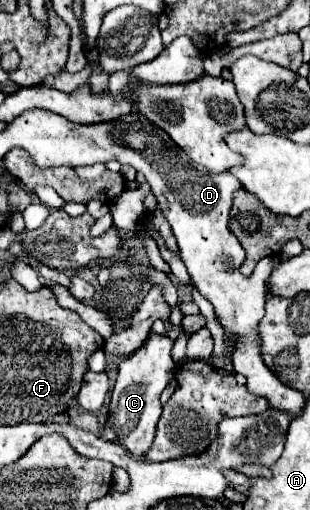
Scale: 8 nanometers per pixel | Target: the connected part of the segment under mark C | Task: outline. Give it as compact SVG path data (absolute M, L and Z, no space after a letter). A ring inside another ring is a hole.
M154 335L146 339L144 345L138 351L134 351L130 357L126 357L118 367L118 379L112 389L110 413L102 433L108 441L124 445L136 457L144 457L144 453L150 449L154 441L156 423L162 413L160 393L164 391L170 377L174 375L172 371L176 369L170 351L172 351L172 339Z

